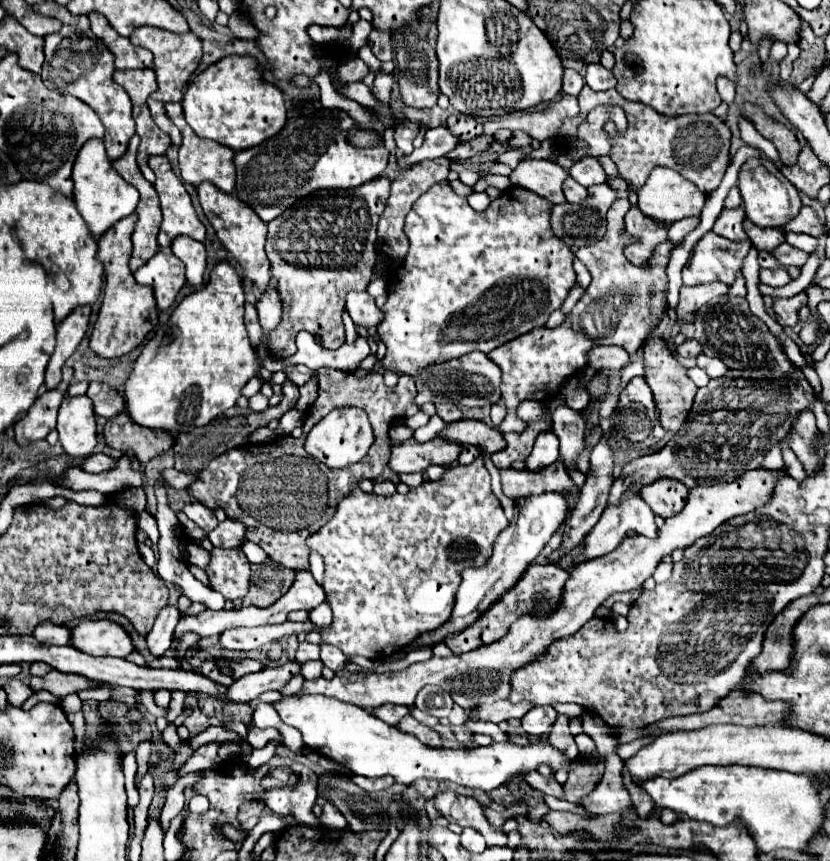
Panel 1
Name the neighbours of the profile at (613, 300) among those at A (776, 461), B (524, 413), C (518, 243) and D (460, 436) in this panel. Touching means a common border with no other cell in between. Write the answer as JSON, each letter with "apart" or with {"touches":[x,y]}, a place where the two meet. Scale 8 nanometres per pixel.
{"A":"apart","B":{"touches":[524,401]},"C":{"touches":[515,337]},"D":{"touches":[499,432]}}

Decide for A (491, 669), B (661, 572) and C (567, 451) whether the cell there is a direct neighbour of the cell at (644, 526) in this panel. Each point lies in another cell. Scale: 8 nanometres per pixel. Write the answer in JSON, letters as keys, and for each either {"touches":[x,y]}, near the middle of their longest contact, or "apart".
{"A":{"touches":[609,551]},"B":"apart","C":"apart"}

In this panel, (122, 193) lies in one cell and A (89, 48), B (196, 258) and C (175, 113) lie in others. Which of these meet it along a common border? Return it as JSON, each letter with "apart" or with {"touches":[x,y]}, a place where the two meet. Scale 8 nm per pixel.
{"A":{"touches":[105,150]},"B":"apart","C":"apart"}

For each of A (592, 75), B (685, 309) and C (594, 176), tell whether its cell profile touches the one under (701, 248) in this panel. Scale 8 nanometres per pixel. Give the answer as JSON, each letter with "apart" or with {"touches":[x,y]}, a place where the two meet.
{"A":"apart","B":{"touches":[705,284]},"C":"apart"}

